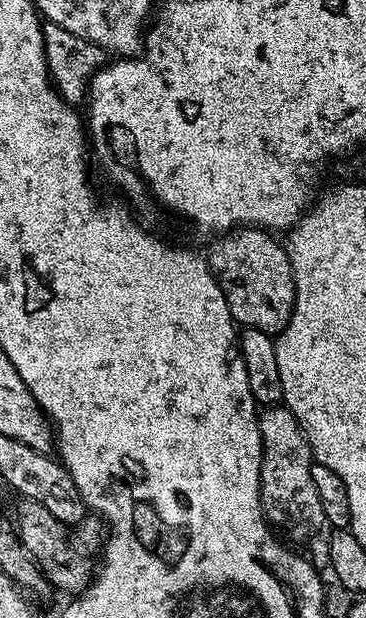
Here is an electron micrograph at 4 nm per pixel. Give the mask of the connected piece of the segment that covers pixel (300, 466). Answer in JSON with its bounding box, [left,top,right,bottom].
[259,404,331,567]

